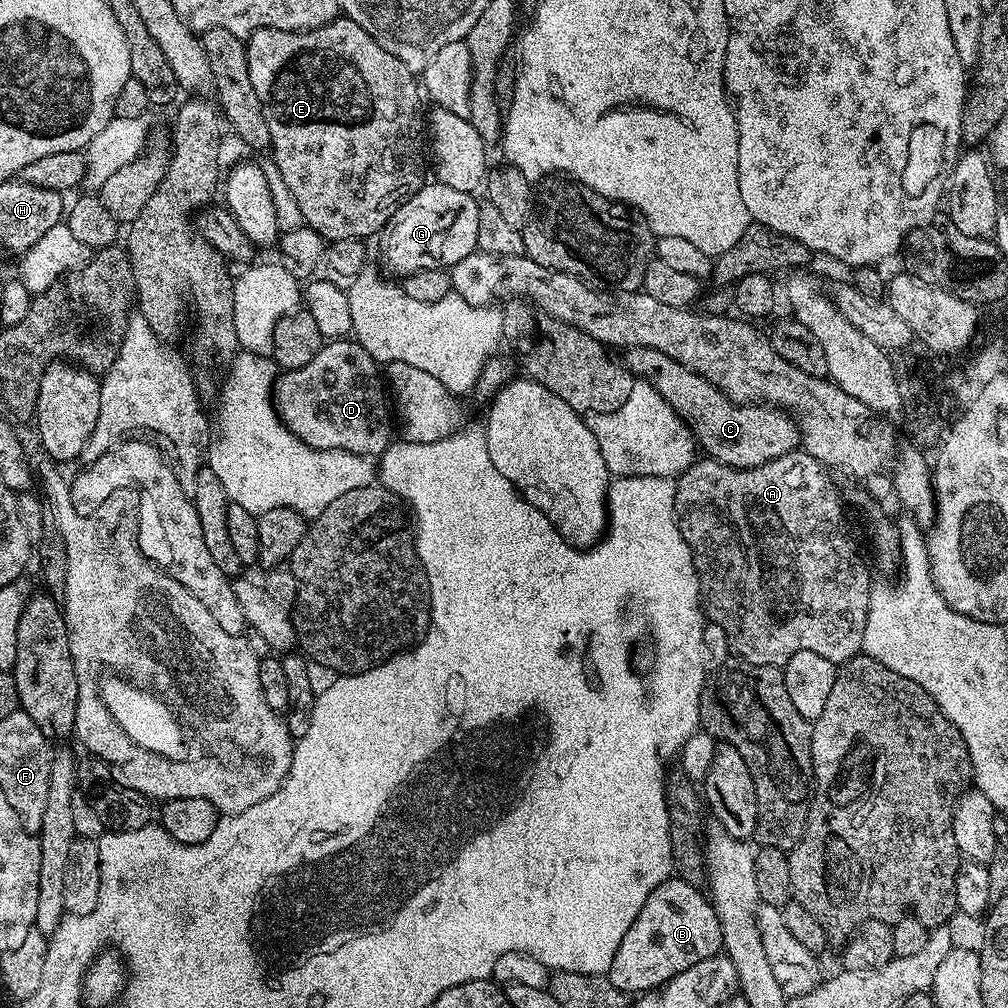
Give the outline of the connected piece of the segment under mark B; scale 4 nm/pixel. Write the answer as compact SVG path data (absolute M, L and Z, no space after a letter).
M679 878L662 881L646 898L634 926L626 930L626 938L622 938L622 946L610 962L608 981L629 994L650 992L682 974L682 970L690 970L694 962L717 955L722 948L718 914L712 909L711 899L700 891L697 885Z

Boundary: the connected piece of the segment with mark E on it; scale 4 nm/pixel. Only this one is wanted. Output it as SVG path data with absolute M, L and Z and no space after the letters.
M337 18L331 20L326 26L315 28L309 32L287 32L286 30L274 30L273 28L263 28L252 33L246 40L246 62L250 72L250 86L254 86L254 94L258 94L258 102L262 106L262 114L266 114L266 126L270 126L270 145L271 159L275 161L278 170L282 174L282 180L286 182L286 186L290 188L290 193L298 202L298 209L301 210L303 223L309 228L313 228L316 233L323 236L325 241L331 242L334 240L358 240L363 241L364 236L375 237L386 226L386 222L390 222L390 218L394 214L394 210L398 210L398 206L402 206L402 202L409 200L418 189L423 188L426 183L424 177L424 160L426 164L426 112L425 109L420 109L420 96L422 100L422 88L418 83L417 77L408 69L406 62L398 62L398 58L394 58L394 54L390 54L390 50L382 50L382 46L378 46L378 42L374 42L374 38L370 38L370 34L366 34L366 30L362 30L362 26L358 26L358 22L347 18Z

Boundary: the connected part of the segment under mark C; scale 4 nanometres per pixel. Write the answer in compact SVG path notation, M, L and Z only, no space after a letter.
M629 348L623 353L622 363L633 377L654 386L654 390L658 390L658 394L662 394L662 398L666 398L670 407L691 428L697 445L703 451L705 448L708 451L705 453L711 459L717 460L719 464L725 464L731 468L753 468L762 466L787 452L797 451L800 444L800 430L796 427L795 420L784 409L773 408L767 404L736 404L725 392L721 392L706 378L702 378L686 366L674 362L674 358L666 358L666 354L662 354L658 350Z

